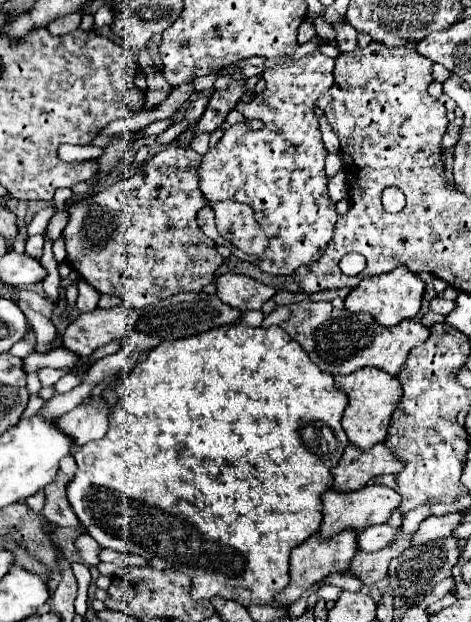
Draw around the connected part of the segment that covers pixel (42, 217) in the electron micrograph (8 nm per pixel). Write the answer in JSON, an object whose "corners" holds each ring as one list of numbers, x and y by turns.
{"corners":[[47,207,47,209,41,209,33,221,27,225,27,233,29,235,35,235,35,233,43,233,45,227,47,227,47,221,55,215,55,207]]}

